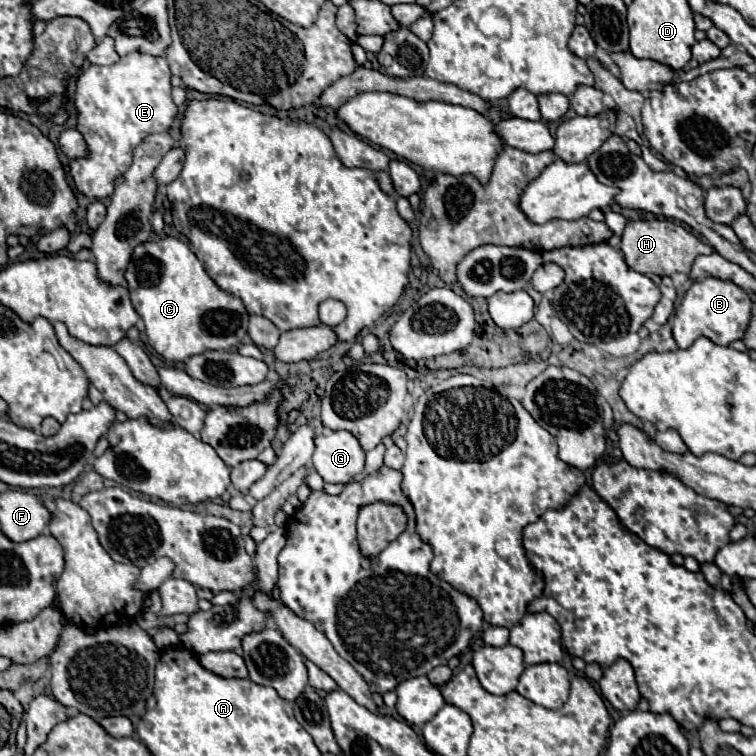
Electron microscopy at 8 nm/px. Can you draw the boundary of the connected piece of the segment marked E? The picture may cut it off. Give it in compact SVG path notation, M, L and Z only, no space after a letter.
M128 53L110 67L90 65L76 83L78 131L84 135L90 157L74 159L70 175L80 193L94 199L104 199L114 193L116 179L122 177L130 163L136 145L150 133L164 133L178 115L170 91L170 67L164 57L144 53Z

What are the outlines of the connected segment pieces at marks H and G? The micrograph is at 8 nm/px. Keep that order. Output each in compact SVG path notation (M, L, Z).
M652 219L652 221L628 221L626 229L622 233L620 251L628 263L630 269L638 273L656 273L660 277L672 275L672 273L688 273L696 255L708 255L712 253L712 247L702 243L698 237L694 237L690 231L686 231L682 225L676 225L666 219Z
M334 431L330 435L318 435L314 439L314 455L312 455L312 463L314 463L314 469L318 471L318 475L326 481L326 483L350 483L352 477L360 475L362 469L364 469L364 449L360 447L358 439L354 435L350 435L348 431Z

